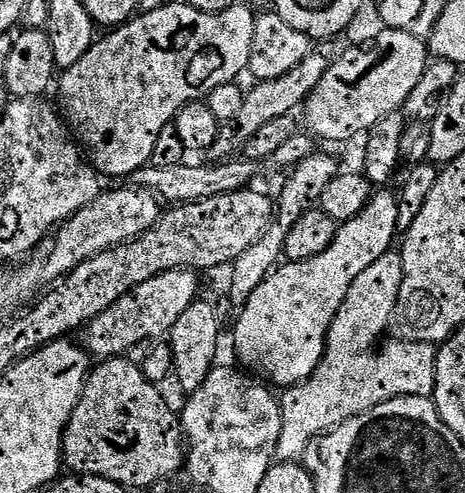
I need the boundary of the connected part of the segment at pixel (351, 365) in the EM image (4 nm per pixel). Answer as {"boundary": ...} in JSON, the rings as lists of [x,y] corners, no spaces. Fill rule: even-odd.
{"boundary":[[[395,250],[386,252],[381,258],[377,258],[377,262],[373,262],[373,266],[357,274],[357,278],[353,280],[353,286],[349,286],[349,294],[345,294],[345,302],[341,310],[337,310],[331,323],[331,329],[327,335],[327,348],[323,352],[323,359],[327,361],[327,364],[323,361],[319,364],[323,372],[318,372],[319,376],[315,373],[311,375],[304,382],[307,388],[303,386],[303,392],[293,392],[288,388],[286,390],[291,396],[288,396],[286,392],[282,393],[287,397],[287,414],[283,417],[281,438],[277,442],[275,451],[276,457],[292,456],[294,461],[298,461],[302,457],[302,452],[310,444],[314,445],[320,436],[330,432],[332,428],[345,423],[346,420],[352,420],[354,416],[359,416],[363,412],[373,410],[378,404],[384,404],[393,398],[434,397],[436,345],[391,338],[388,344],[378,348],[379,339],[392,327],[402,281],[403,257]],[[339,376],[343,376],[343,388],[335,388],[335,392],[327,392],[327,380],[339,380]]]}

